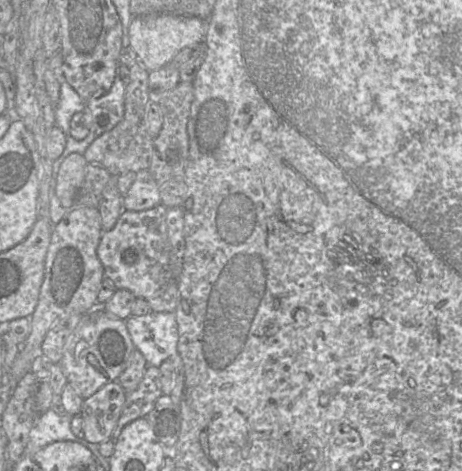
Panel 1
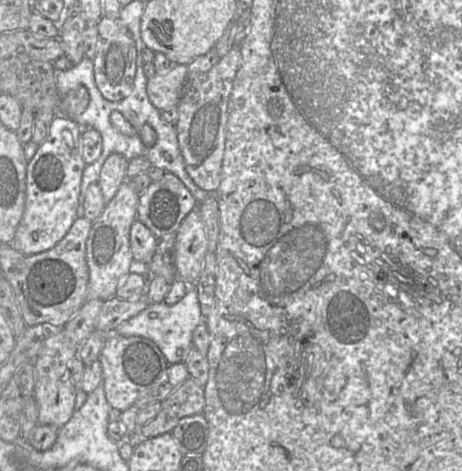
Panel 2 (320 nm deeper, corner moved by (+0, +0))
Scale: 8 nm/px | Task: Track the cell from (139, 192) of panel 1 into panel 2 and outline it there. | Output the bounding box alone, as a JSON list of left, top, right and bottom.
[137,172,198,238]

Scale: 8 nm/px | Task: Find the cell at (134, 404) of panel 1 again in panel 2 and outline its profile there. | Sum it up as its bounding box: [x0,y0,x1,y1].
[139,378,204,438]

